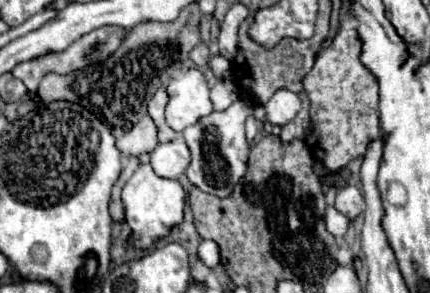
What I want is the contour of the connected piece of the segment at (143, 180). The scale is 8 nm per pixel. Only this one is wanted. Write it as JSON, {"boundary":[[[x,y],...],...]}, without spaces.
{"boundary":[[[143,164],[135,170],[133,178],[125,184],[121,192],[123,208],[125,208],[125,224],[129,226],[129,242],[135,248],[149,250],[161,238],[167,238],[175,226],[183,222],[183,208],[187,202],[185,190],[177,180],[167,180],[155,176],[151,164]]]}

